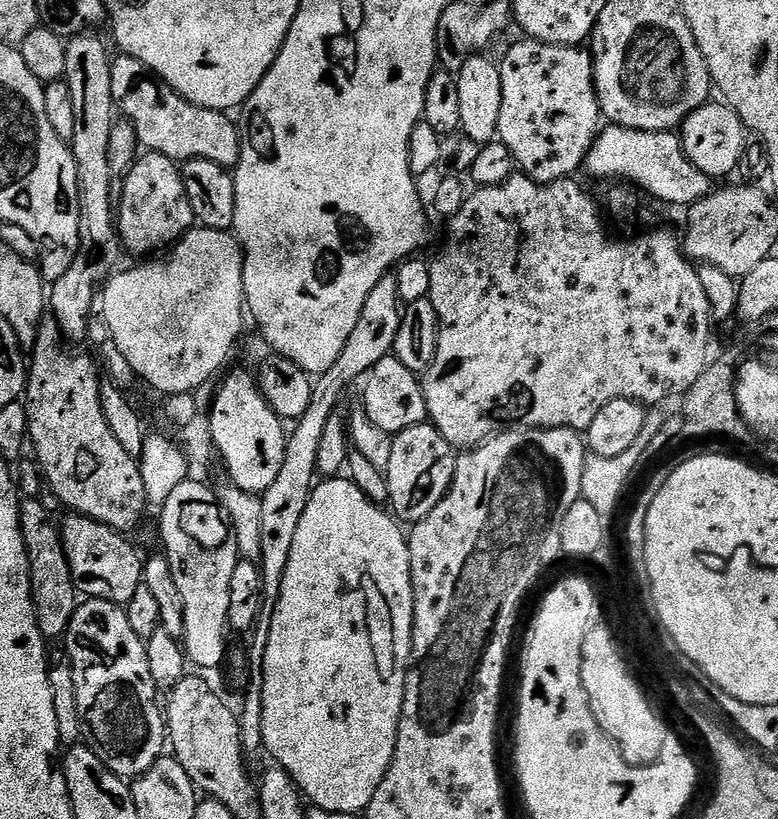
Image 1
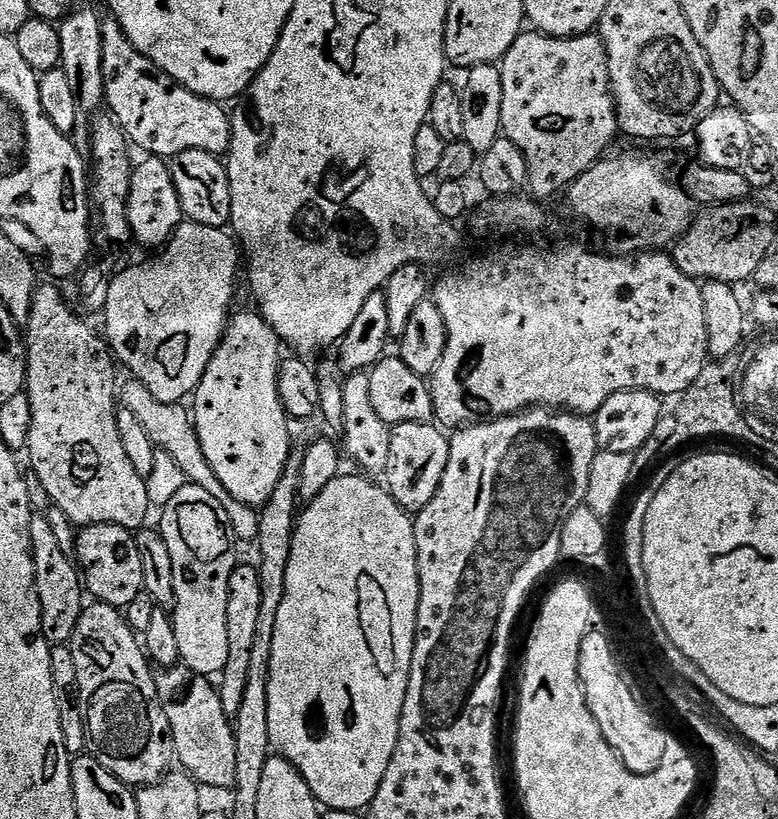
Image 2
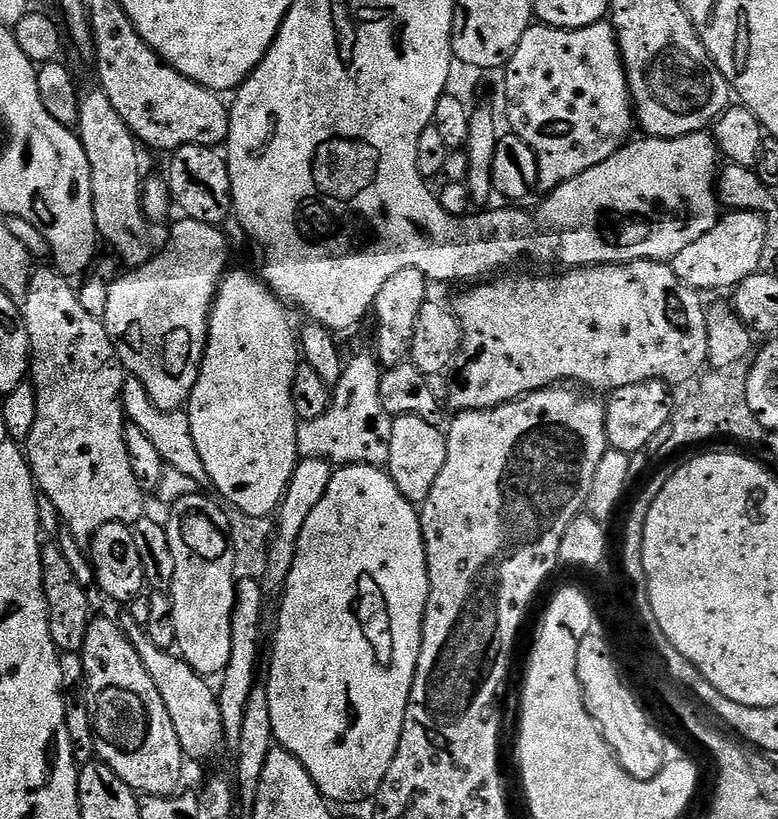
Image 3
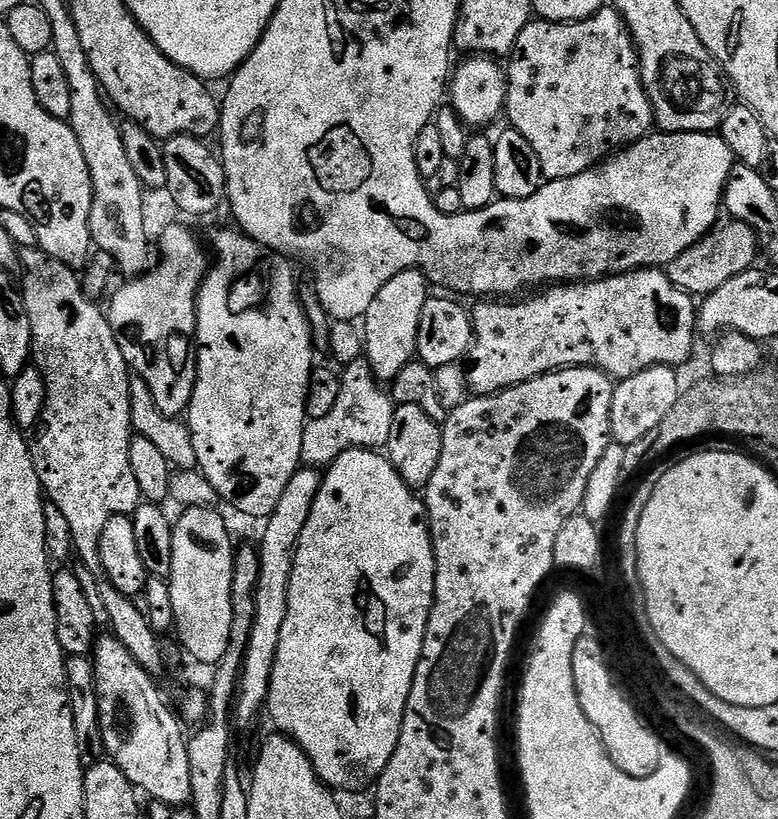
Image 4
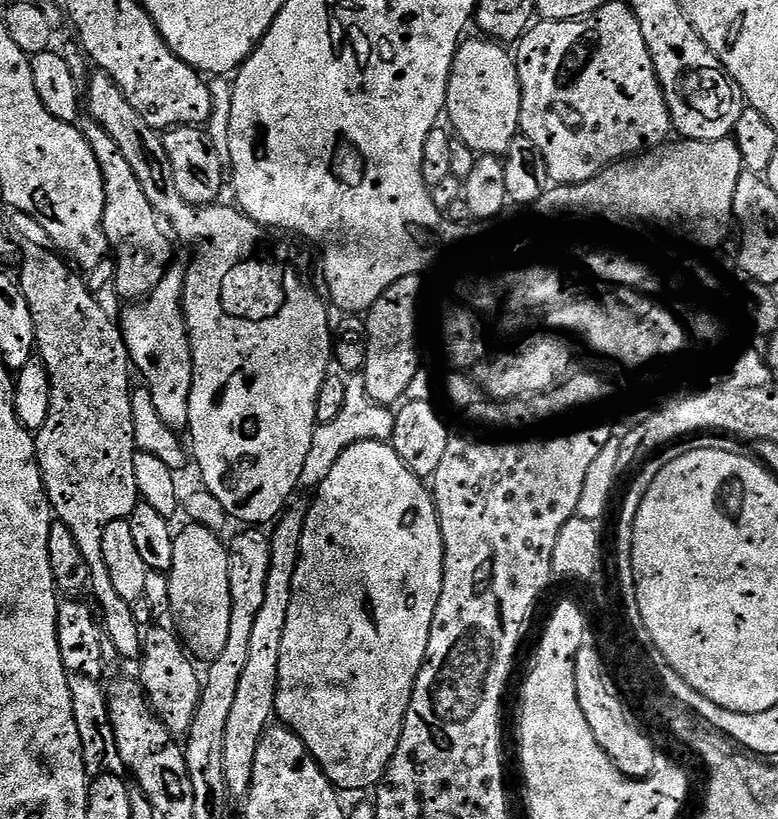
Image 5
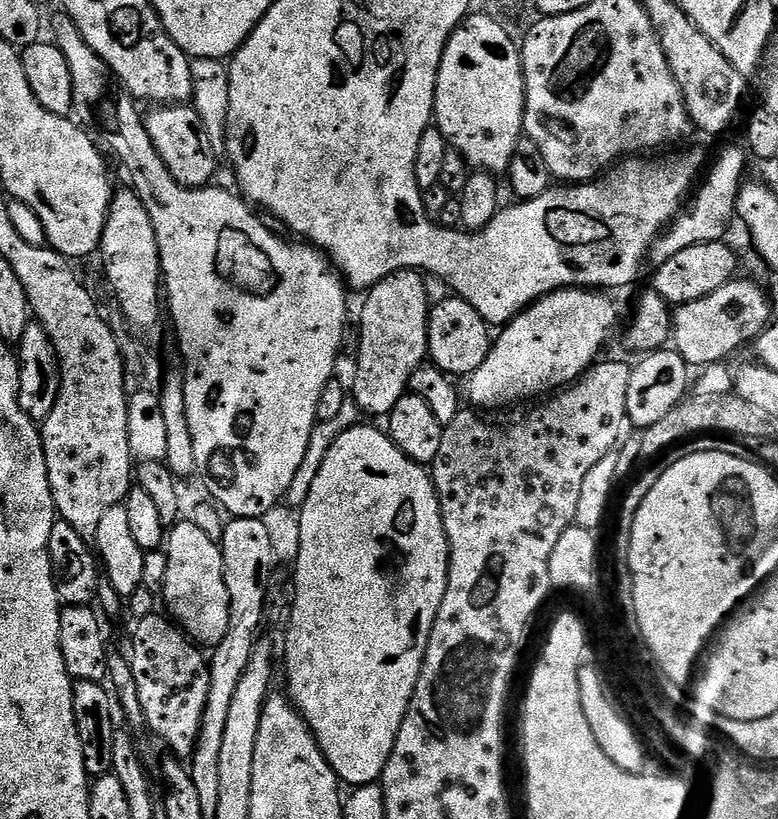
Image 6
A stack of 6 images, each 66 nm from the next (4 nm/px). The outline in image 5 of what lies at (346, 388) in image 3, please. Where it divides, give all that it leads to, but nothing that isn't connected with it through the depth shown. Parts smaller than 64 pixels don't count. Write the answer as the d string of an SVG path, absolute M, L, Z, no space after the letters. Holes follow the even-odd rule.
M362 386L349 387L345 394L345 401L335 416L317 423L312 441L310 442L310 454L306 454L306 466L302 477L303 483L311 486L319 485L320 481L330 474L334 462L342 458L342 454L350 447L363 440L391 441L394 434L394 422L396 413L389 405L374 402L370 394Z

